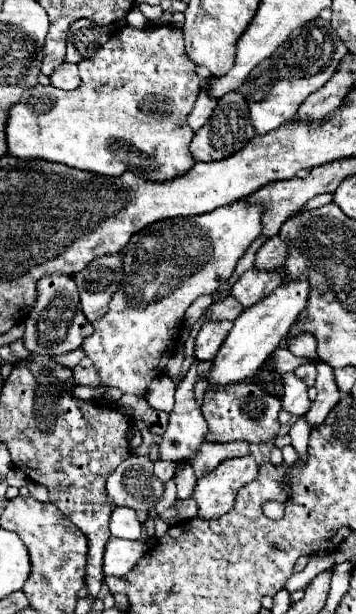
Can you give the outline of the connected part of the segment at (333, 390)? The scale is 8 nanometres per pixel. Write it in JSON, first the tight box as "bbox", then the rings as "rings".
{"bbox":[306,360,340,426],"rings":[[[316,360],[316,370],[318,370],[318,378],[316,378],[316,390],[318,396],[312,402],[306,418],[310,422],[310,426],[318,426],[324,422],[326,414],[336,406],[336,402],[340,400],[340,390],[334,382],[334,368],[326,366],[326,362]]]}

